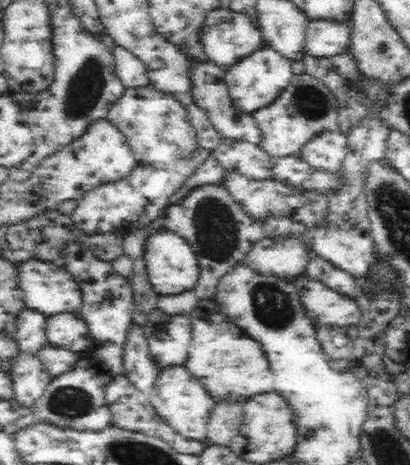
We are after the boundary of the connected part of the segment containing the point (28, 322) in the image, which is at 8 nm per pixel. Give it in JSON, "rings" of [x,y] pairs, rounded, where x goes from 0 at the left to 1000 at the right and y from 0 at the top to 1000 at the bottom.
{"rings":[[[61,662],[41,682],[39,716],[44,751],[88,761],[115,740],[115,677],[83,665]]]}

